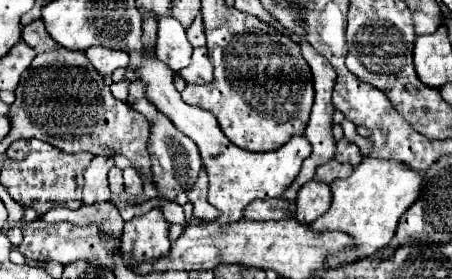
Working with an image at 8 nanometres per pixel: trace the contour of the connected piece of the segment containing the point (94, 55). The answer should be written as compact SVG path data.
M92 46L92 48L88 48L86 56L90 58L92 66L102 76L110 76L116 68L128 66L128 60L130 60L124 50L112 50L112 48L104 48L104 46Z

